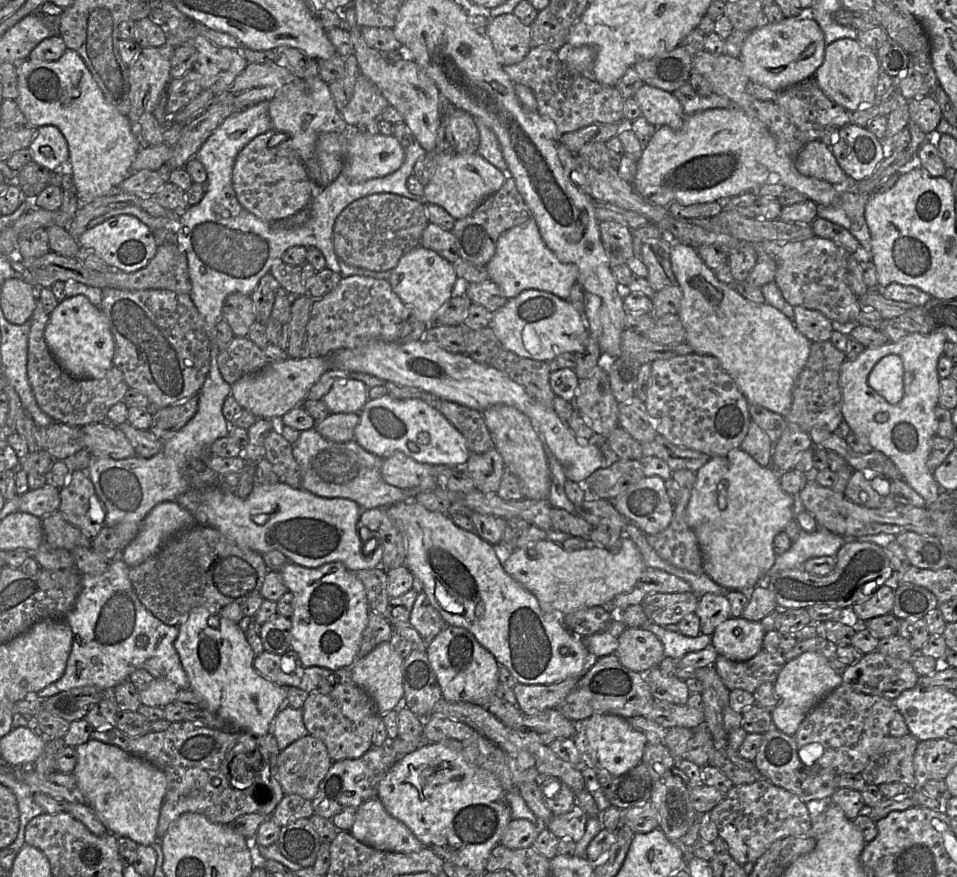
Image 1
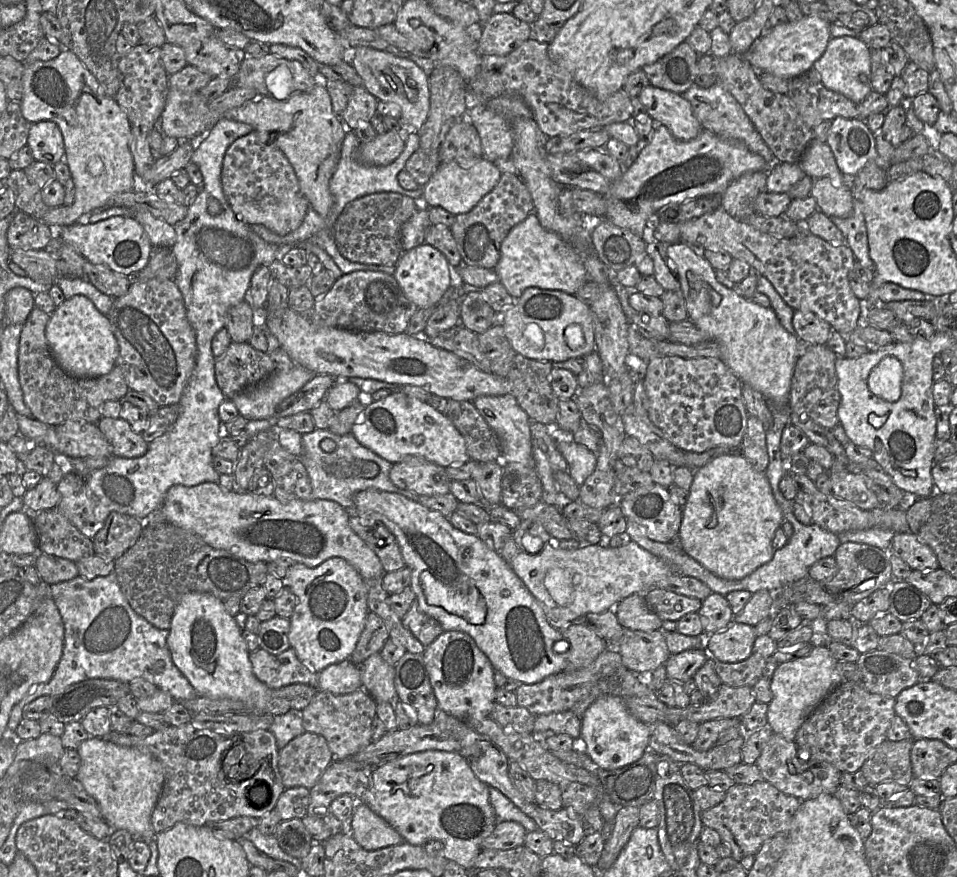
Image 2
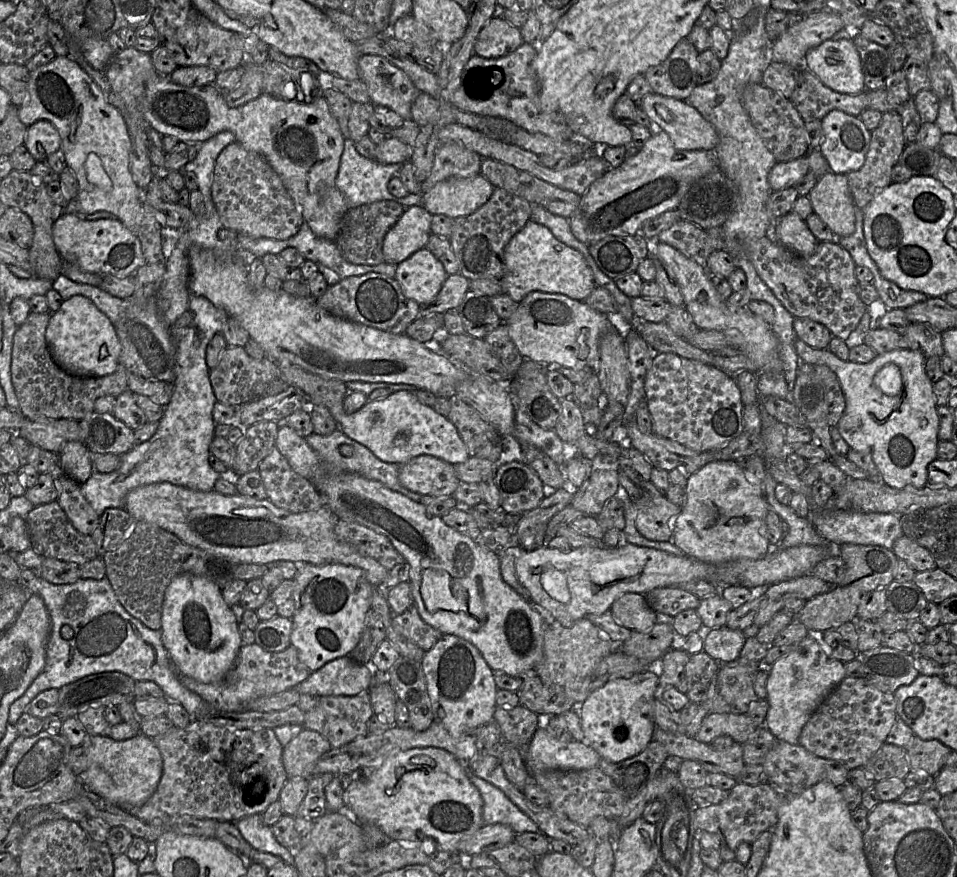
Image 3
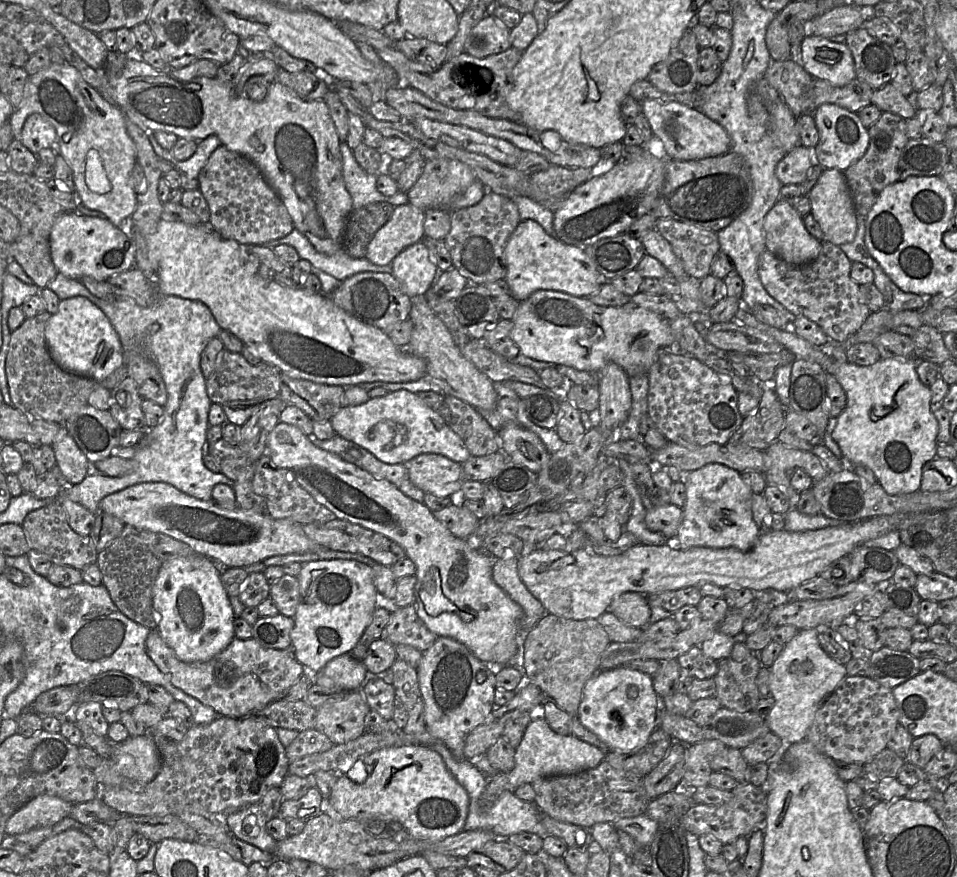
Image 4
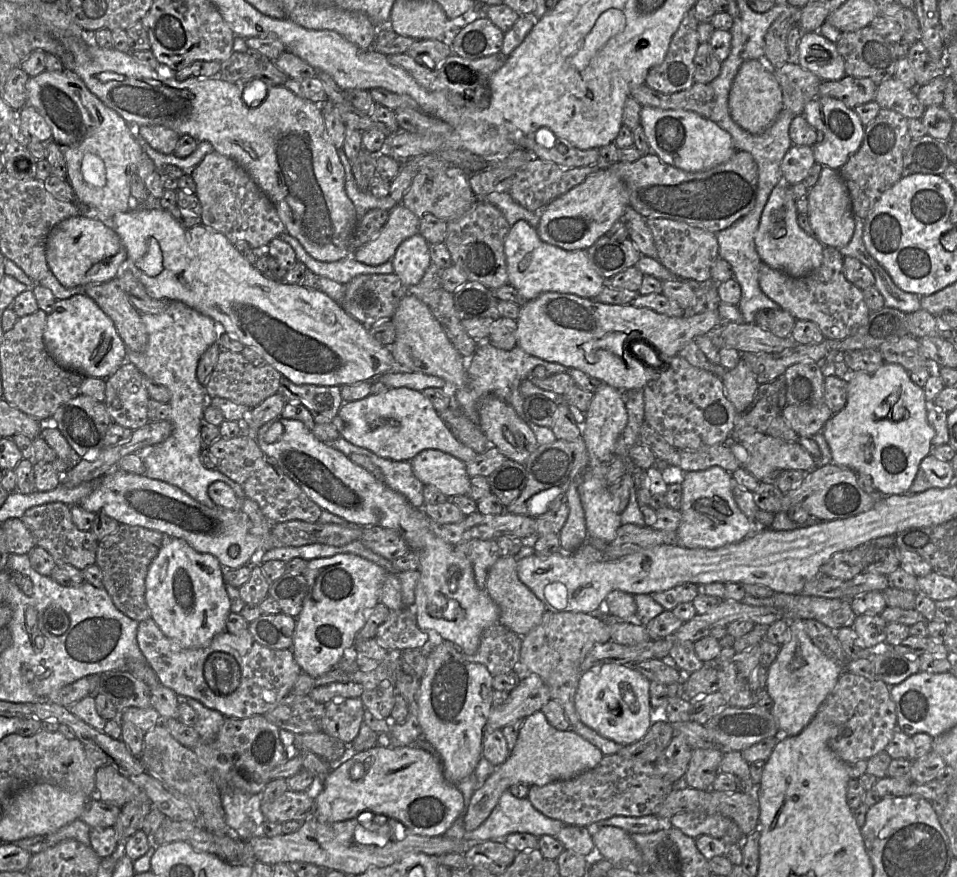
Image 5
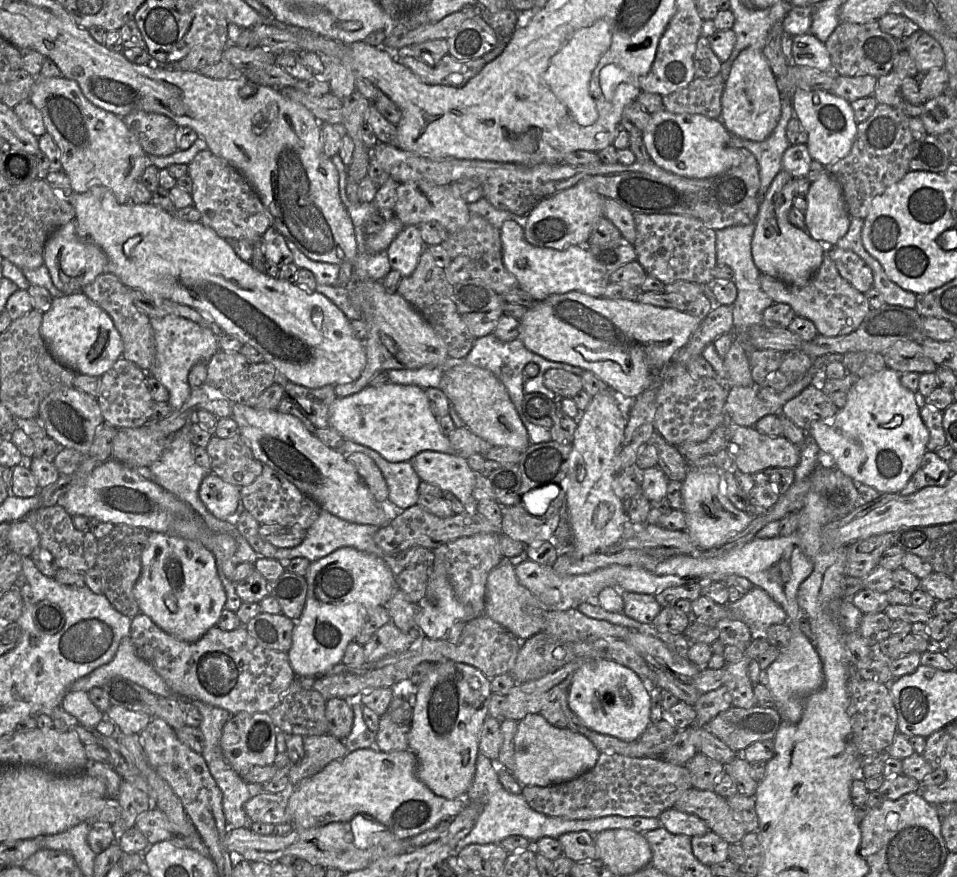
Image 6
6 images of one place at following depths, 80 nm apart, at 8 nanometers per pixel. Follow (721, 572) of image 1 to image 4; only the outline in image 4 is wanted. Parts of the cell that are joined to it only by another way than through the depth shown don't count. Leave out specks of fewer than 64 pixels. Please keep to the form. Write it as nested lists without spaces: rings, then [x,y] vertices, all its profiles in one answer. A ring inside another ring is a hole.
[[[710,463],[697,470],[683,473],[685,502],[682,518],[673,538],[674,545],[690,547],[729,548],[746,552],[752,549],[760,536],[753,519],[753,491],[742,480],[740,472],[719,463]]]

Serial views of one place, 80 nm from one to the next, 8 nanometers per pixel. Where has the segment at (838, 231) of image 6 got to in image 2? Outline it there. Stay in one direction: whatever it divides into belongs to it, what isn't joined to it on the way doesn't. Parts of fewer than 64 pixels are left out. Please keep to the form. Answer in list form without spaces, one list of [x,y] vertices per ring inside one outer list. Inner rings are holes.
[[[829,178],[814,180],[810,196],[828,217],[847,218],[853,212],[852,189],[847,185],[836,187]]]

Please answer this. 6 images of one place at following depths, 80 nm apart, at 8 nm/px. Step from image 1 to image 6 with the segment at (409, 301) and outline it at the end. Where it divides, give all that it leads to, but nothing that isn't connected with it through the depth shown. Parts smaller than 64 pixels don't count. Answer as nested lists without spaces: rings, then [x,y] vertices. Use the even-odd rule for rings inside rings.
[[[406,225],[396,236],[387,249],[391,268],[401,273],[402,278],[410,276],[416,269],[420,256],[424,250],[424,243],[417,225]]]

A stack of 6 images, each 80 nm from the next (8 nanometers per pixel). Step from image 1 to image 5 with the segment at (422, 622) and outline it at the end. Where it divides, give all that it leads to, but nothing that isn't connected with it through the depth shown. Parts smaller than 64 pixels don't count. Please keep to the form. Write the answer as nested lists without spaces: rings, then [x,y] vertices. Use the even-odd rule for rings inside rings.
[[[412,607],[391,611],[387,620],[379,626],[376,642],[388,651],[421,649],[430,639],[427,631],[419,628]]]

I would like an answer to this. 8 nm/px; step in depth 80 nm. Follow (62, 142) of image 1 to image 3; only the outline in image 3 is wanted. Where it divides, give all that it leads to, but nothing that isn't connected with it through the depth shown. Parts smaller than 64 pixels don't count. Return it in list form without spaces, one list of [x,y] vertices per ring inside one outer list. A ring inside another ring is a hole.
[[[38,120],[28,126],[24,145],[37,162],[43,162],[51,154],[60,152],[61,137],[50,121]]]

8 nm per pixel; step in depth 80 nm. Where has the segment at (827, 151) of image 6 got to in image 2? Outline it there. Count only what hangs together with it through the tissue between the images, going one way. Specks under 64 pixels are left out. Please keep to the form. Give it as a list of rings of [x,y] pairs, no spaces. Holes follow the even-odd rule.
[[[834,118],[826,144],[844,176],[855,176],[877,156],[875,135],[859,118]]]

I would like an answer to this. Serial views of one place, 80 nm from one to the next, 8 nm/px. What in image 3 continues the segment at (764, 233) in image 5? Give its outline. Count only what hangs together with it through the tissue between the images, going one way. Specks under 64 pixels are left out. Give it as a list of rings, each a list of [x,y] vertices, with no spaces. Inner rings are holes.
[[[789,212],[776,219],[774,224],[775,240],[782,246],[804,258],[814,253],[818,240],[797,214]]]

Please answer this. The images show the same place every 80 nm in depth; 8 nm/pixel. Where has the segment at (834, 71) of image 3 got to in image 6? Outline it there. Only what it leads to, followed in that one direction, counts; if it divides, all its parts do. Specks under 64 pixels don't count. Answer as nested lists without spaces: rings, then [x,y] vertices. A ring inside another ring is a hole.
[[[811,33],[793,36],[792,55],[798,66],[834,73],[825,44]]]

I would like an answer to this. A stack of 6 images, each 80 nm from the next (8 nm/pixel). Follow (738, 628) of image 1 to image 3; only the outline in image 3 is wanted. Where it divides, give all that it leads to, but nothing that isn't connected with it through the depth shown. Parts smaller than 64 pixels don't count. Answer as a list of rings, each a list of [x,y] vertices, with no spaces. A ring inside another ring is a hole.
[[[727,627],[706,630],[704,639],[703,651],[719,664],[737,660],[746,641],[742,630]]]

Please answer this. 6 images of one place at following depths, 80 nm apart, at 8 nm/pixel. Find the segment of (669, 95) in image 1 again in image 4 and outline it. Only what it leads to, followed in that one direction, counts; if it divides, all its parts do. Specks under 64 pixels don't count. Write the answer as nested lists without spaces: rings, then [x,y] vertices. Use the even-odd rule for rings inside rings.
[[[645,99],[641,111],[647,118],[653,135],[658,138],[669,159],[691,161],[720,156],[731,148],[731,140],[725,129],[698,110],[678,102],[660,102]]]

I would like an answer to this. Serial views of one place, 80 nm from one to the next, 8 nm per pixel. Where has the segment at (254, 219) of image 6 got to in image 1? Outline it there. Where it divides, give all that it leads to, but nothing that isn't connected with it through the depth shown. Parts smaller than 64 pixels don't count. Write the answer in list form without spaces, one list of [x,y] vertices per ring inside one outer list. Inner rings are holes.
[[[276,129],[257,135],[238,153],[232,183],[241,205],[264,221],[282,221],[304,209],[314,197],[316,186],[292,148],[291,137]]]

